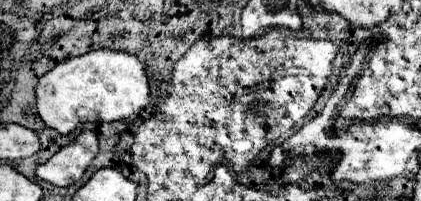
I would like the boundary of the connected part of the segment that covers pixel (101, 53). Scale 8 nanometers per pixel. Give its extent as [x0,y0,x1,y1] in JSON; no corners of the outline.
[36,49,150,135]

